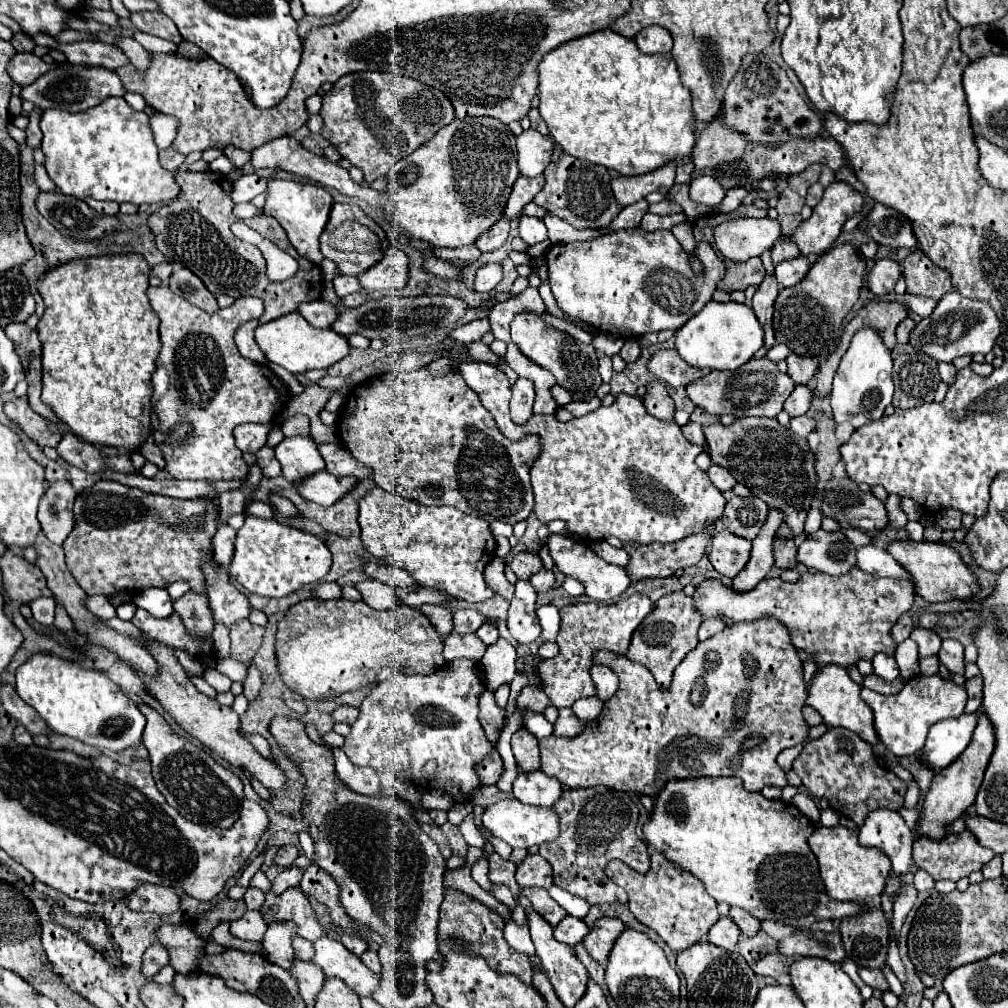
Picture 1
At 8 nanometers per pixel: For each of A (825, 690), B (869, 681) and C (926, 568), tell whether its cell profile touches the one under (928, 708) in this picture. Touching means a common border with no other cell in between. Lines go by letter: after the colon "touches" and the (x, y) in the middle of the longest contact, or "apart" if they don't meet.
A: touches (872, 714)
B: touches (882, 693)
C: apart

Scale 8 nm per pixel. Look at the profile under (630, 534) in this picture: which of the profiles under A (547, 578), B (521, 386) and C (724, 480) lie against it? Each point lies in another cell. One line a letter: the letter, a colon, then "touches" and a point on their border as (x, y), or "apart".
A: apart
B: touches (509, 411)
C: touches (712, 482)

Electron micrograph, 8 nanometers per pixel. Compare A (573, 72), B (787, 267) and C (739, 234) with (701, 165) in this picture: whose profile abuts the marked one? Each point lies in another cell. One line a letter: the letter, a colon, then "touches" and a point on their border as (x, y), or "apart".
A: touches (694, 143)
B: apart
C: apart

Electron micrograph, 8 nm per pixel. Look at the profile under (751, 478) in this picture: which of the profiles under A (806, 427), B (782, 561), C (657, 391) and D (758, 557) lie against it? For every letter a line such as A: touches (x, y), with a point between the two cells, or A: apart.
A: touches (794, 433)
B: touches (790, 529)
C: apart
D: touches (779, 511)

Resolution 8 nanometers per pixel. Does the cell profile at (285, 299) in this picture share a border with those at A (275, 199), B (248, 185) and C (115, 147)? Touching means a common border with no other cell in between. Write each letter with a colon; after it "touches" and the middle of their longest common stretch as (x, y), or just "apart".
A: touches (288, 239)
B: touches (230, 194)
C: touches (179, 190)

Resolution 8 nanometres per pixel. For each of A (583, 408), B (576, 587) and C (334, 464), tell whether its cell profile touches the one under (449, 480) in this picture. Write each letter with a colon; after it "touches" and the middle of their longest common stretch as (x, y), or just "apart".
A: apart
B: apart
C: touches (356, 459)

